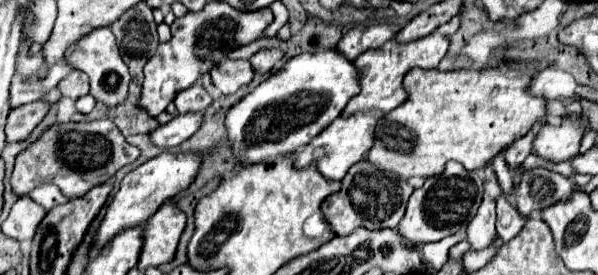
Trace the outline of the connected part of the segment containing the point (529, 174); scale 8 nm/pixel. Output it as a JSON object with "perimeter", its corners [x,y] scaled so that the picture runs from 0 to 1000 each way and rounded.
{"perimeter":[[[913,611],[876,618],[870,640],[870,669],[856,684],[853,727],[863,727],[863,756],[886,785],[893,764],[906,764],[933,727],[943,727],[957,698],[960,669],[940,633],[920,625]]]}

